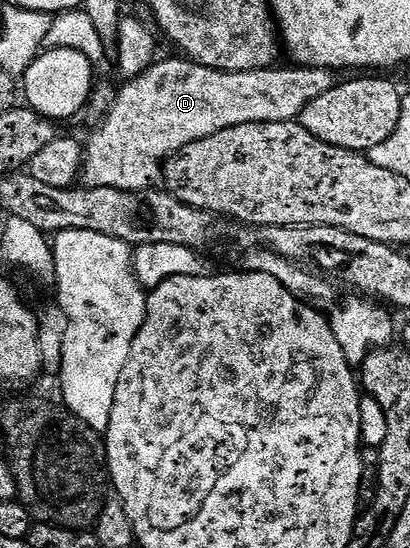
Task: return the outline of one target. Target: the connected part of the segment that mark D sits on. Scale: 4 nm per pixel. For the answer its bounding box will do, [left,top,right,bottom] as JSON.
[82,59,338,191]

